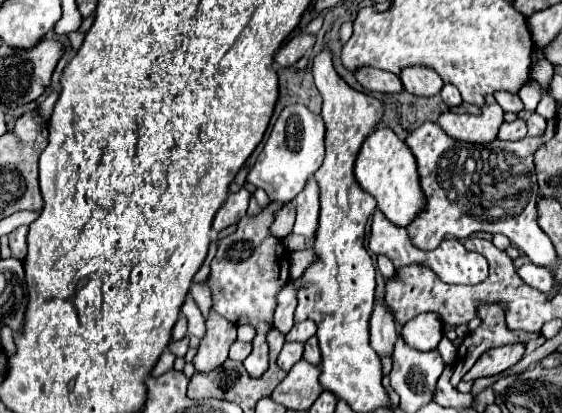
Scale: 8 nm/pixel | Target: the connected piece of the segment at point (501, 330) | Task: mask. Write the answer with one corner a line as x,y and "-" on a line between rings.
480,303
478,317
482,319
482,325
478,329
470,331
458,349
452,385
460,383
460,379
472,369
472,365
480,359
480,355
484,351
488,351
492,347
508,345
508,343
528,343
530,339
540,337
540,333
510,331
504,321
504,317
506,317
504,307
498,303

